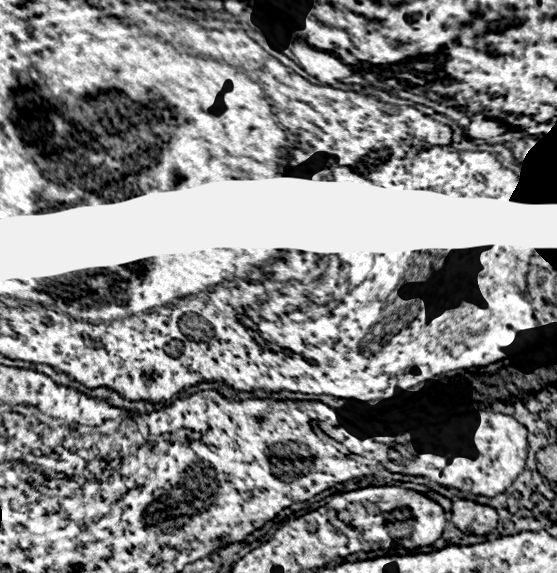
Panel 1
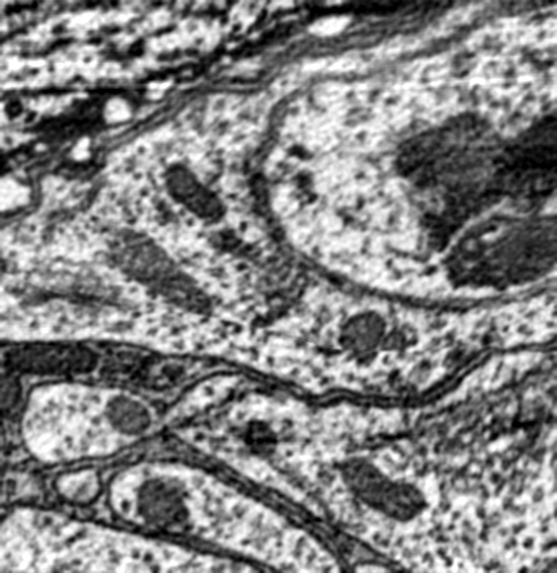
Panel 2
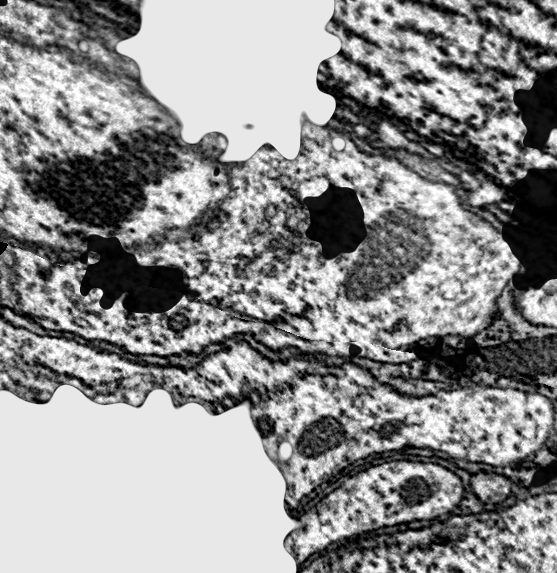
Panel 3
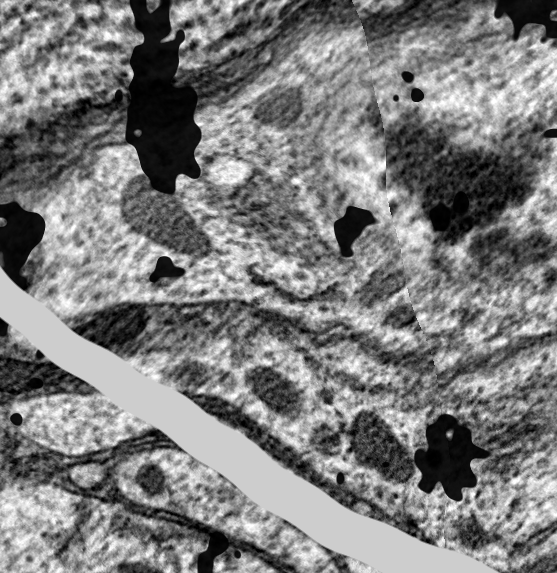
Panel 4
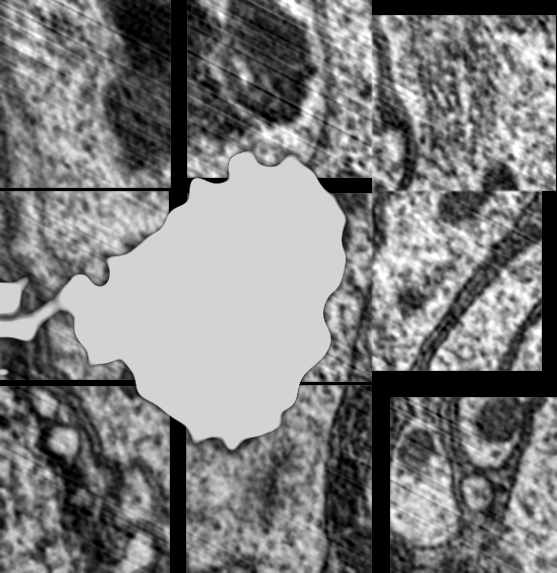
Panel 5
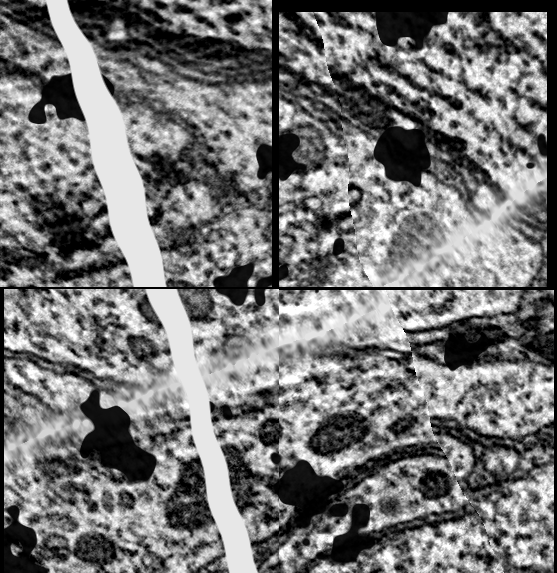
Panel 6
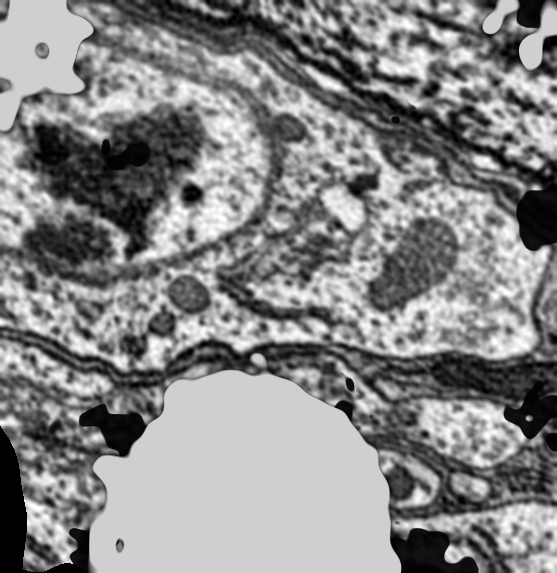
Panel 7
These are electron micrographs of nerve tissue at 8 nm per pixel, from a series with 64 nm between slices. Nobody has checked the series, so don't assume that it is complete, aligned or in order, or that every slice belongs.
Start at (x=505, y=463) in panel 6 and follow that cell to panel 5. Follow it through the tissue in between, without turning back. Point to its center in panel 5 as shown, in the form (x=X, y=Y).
(x=477, y=490)

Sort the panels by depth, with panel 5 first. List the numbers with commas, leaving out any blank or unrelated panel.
5, 2, 1, 7, 4, 3, 6

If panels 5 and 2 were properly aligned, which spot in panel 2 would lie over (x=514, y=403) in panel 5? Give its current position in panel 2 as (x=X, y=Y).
(x=187, y=525)

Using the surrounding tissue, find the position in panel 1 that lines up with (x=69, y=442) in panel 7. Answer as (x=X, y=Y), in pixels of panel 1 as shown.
(x=62, y=469)

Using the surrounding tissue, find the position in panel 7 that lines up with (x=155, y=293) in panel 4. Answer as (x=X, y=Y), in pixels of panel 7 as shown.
(x=422, y=344)

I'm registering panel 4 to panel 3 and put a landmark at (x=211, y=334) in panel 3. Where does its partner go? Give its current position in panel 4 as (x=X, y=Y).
(x=372, y=325)

